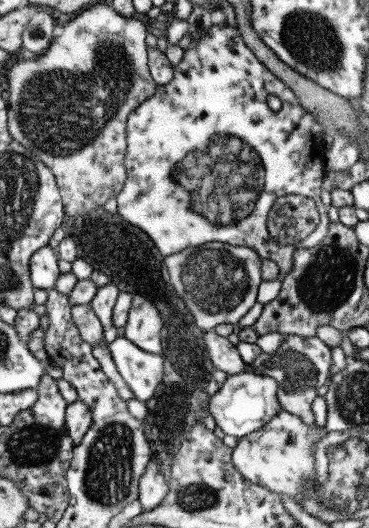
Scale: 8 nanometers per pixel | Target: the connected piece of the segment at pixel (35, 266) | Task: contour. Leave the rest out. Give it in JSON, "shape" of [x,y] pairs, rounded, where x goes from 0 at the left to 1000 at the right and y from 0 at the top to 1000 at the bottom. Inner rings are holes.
{"shape":[[[133,464],[89,475],[76,492],[81,534],[92,547],[133,549],[144,545],[149,528],[163,521],[154,509],[154,489]]]}

